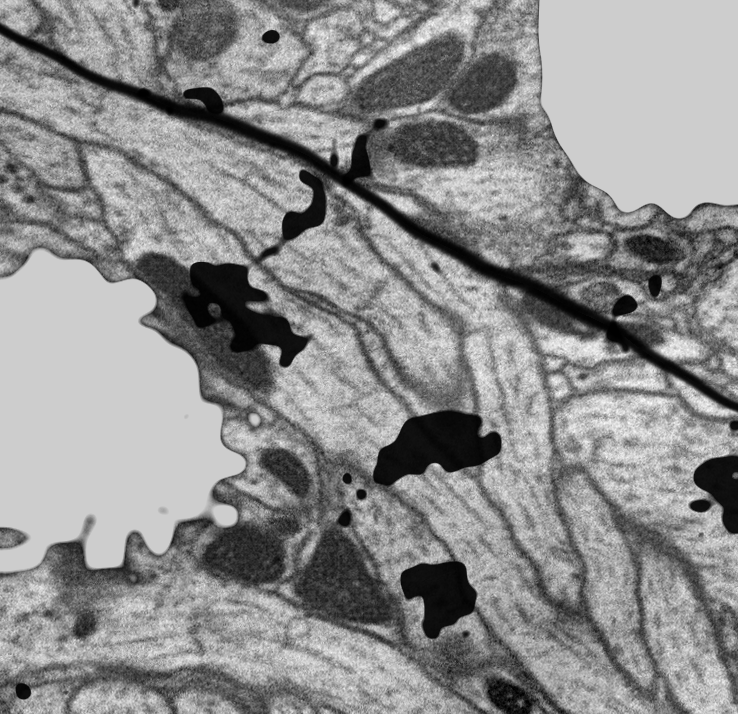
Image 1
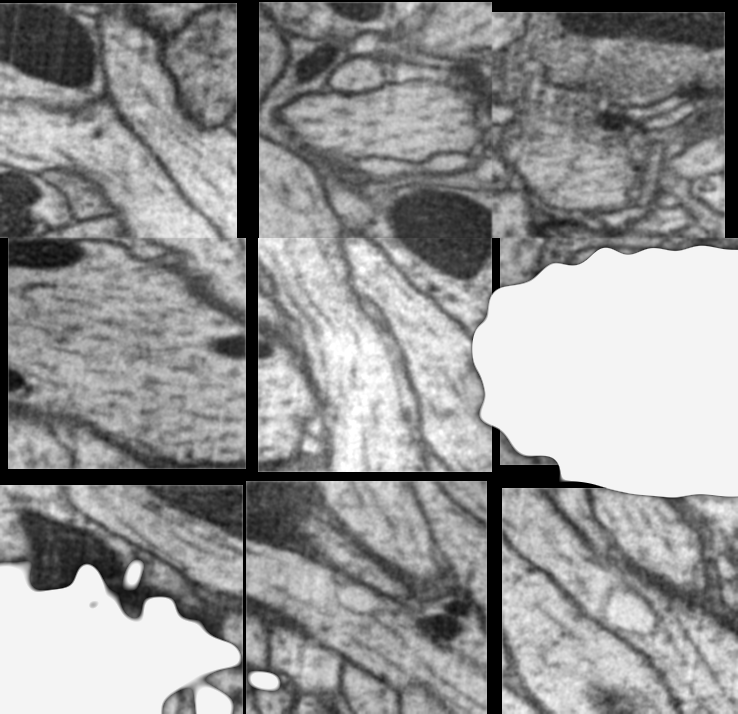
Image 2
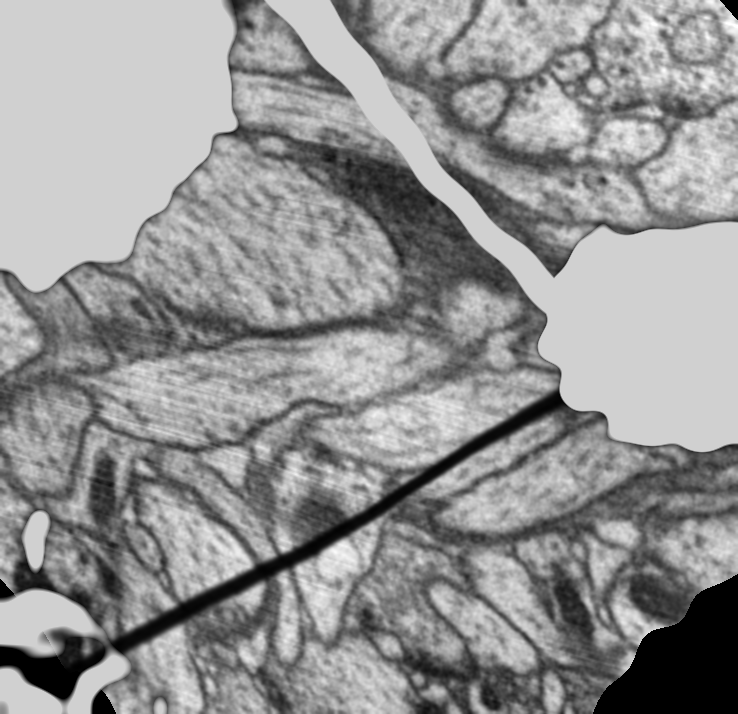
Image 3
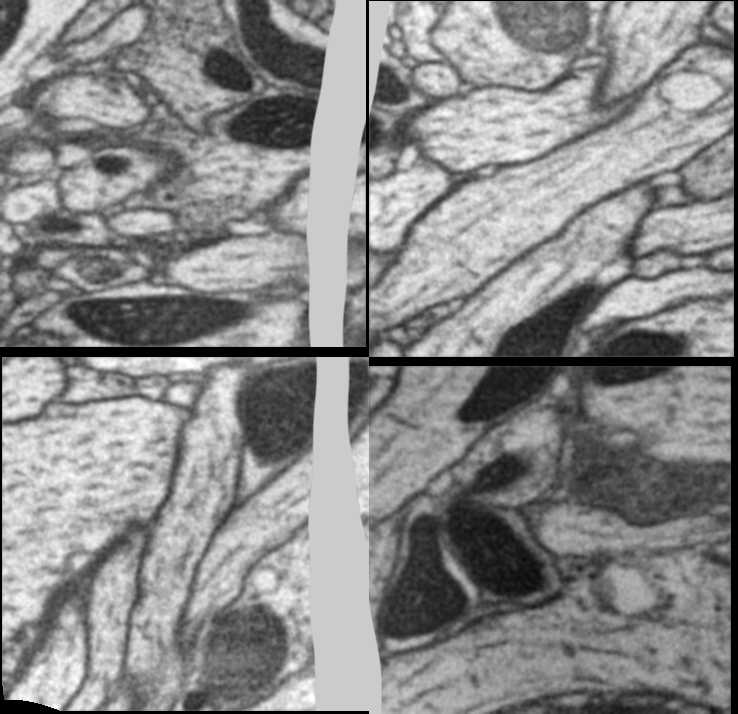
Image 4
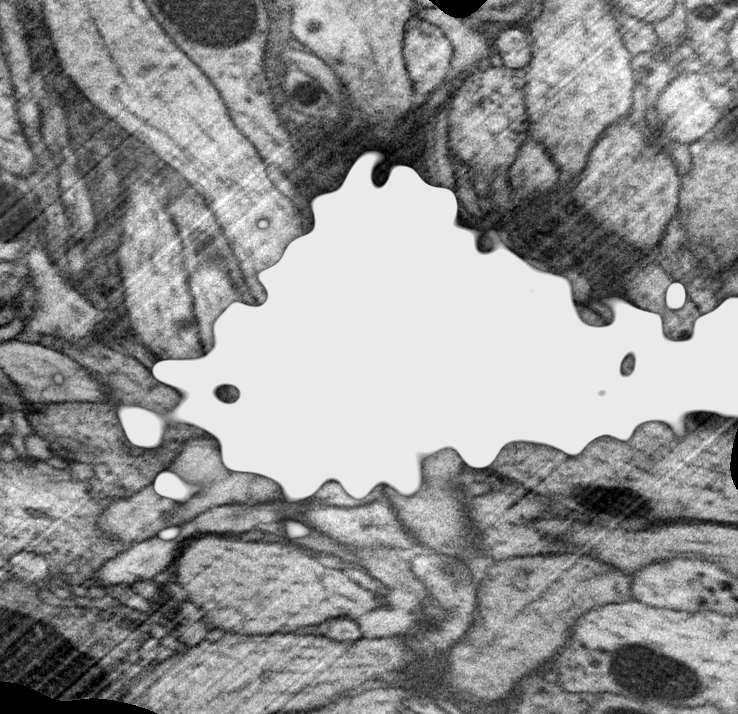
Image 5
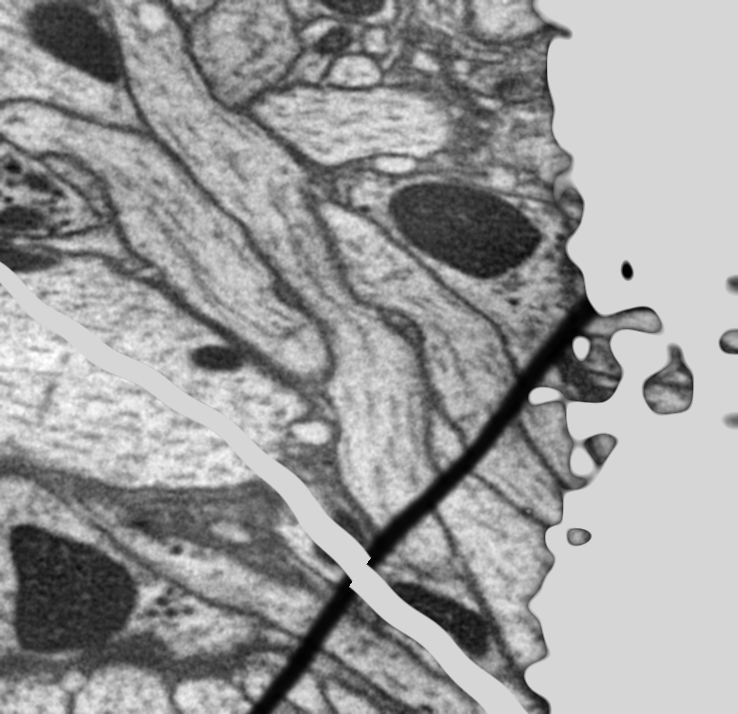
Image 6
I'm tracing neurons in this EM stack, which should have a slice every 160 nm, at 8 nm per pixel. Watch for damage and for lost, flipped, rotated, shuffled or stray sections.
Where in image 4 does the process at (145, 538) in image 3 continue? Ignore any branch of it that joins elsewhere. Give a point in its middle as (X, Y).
(440, 80)

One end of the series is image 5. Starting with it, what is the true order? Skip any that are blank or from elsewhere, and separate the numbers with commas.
5, 3, 2, 6, 1, 4

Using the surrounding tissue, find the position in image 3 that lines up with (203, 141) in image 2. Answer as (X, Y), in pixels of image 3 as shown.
(91, 404)

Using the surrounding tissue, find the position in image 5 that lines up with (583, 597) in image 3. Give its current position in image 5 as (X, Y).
(46, 279)

